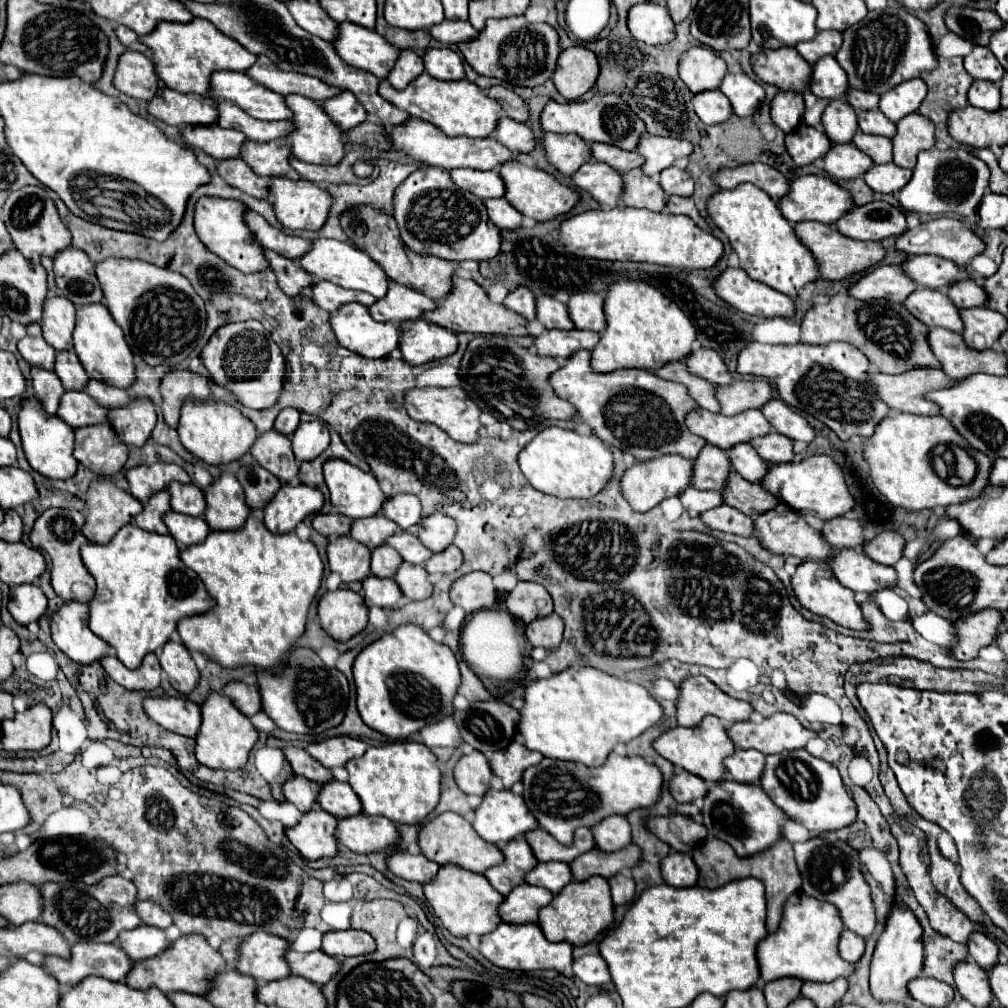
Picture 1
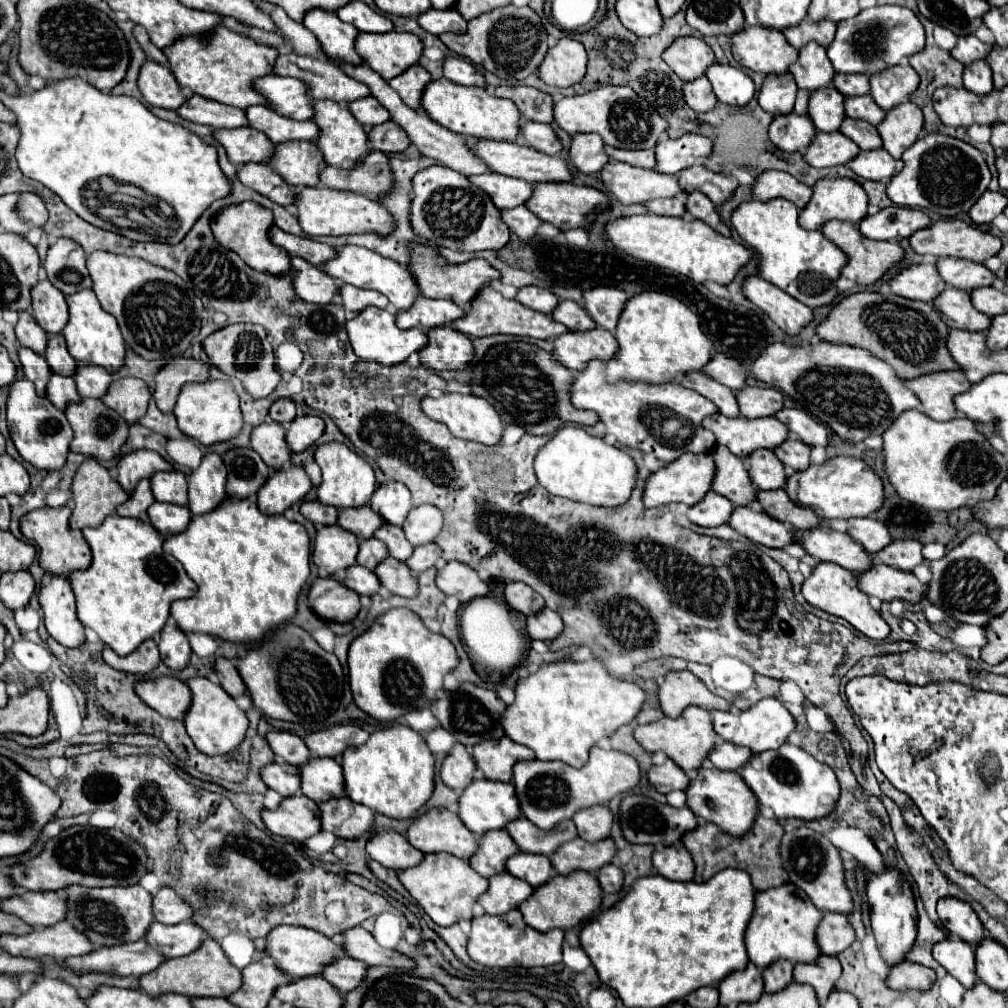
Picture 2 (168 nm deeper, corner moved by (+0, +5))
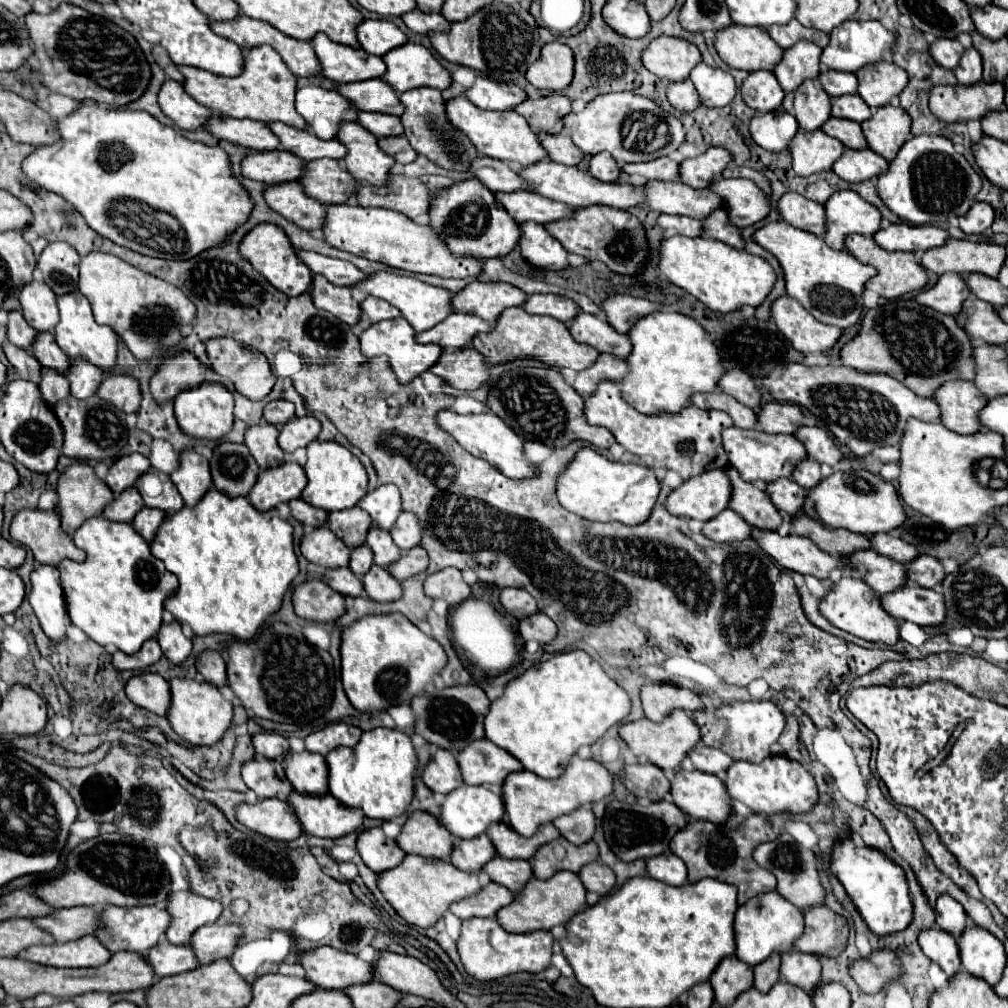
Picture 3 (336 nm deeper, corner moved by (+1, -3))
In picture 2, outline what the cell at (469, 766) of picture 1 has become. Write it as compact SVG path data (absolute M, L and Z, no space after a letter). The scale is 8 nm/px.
M455 744L453 750L447 754L441 766L441 780L445 786L461 792L465 790L477 776L477 764L471 752L463 744Z

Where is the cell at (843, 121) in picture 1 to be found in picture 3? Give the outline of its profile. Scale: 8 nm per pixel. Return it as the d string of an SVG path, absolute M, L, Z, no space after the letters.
M804 80L794 92L794 110L800 128L818 130L830 118L830 96L818 80Z

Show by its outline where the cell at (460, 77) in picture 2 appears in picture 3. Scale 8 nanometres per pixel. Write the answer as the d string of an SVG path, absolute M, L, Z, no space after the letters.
M478 76L474 86L466 90L466 98L474 102L482 110L514 110L518 104L522 104L528 94L524 88L516 84L506 84L506 82L494 82L486 76Z

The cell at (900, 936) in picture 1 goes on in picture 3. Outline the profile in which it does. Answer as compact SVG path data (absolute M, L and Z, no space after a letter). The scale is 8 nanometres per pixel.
M844 834L832 848L830 872L840 880L846 894L852 898L864 922L876 936L898 932L910 924L908 920L912 918L912 902L904 870L894 864L884 852L870 846L858 848L852 840L852 834Z

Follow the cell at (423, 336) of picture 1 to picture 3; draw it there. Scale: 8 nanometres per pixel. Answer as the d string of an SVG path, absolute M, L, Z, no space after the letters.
M474 348L454 354L444 352L442 358L430 368L430 372L444 378L444 382L458 390L478 390L490 378L484 356L478 354Z

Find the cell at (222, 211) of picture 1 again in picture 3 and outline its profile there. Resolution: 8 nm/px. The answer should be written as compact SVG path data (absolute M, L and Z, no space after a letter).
M258 224L252 232L248 232L242 240L242 256L250 260L250 264L280 292L288 296L300 296L312 286L310 268L296 256L296 248L284 234L284 230L276 224Z

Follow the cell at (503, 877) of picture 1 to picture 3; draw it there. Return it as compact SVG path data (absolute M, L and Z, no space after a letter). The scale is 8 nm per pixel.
M486 834L482 836L474 836L470 840L458 840L454 850L452 850L452 856L450 856L450 862L458 868L458 870L468 870L468 872L480 872L482 864L486 864L486 860L494 858L494 848L488 840Z

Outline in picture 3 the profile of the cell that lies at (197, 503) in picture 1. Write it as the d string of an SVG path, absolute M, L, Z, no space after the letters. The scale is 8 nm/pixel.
M158 472L158 476L160 476L160 480L162 480L162 484L164 484L164 492L162 492L160 496L156 496L156 498L150 498L150 496L146 496L146 494L142 492L144 504L146 504L146 506L152 506L152 508L158 508L158 510L162 510L162 512L178 512L178 510L184 506L182 496L176 492L172 480L170 480L166 474Z

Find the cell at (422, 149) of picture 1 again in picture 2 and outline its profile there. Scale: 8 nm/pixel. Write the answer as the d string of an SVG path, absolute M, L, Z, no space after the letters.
M473 138L471 142L471 152L481 158L489 170L497 172L497 174L505 174L505 176L515 176L515 178L523 178L529 182L571 182L571 174L567 168L567 162L561 156L549 156L549 154L541 154L525 144L517 144L517 142L503 142L503 140L481 140L481 138Z

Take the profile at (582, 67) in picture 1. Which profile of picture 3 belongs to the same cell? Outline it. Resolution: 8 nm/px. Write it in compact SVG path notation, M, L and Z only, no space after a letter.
M550 42L542 46L540 58L528 66L526 80L536 88L564 90L574 76L574 56L566 44Z

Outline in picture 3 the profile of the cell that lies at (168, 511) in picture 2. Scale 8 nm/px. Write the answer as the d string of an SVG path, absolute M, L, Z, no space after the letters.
M144 506L144 508L134 516L132 526L134 526L134 530L136 530L146 542L150 542L150 540L156 536L156 530L158 530L158 526L162 524L164 518L166 518L166 512L158 510L158 508L146 508L146 506Z

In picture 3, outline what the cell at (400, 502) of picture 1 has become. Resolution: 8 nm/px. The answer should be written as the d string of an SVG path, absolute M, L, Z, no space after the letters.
M392 484L378 486L376 490L368 492L368 494L358 502L358 508L366 510L366 512L370 514L374 526L390 530L390 524L394 524L394 520L396 520L398 514L402 512L400 492L398 492L398 488L392 486Z

